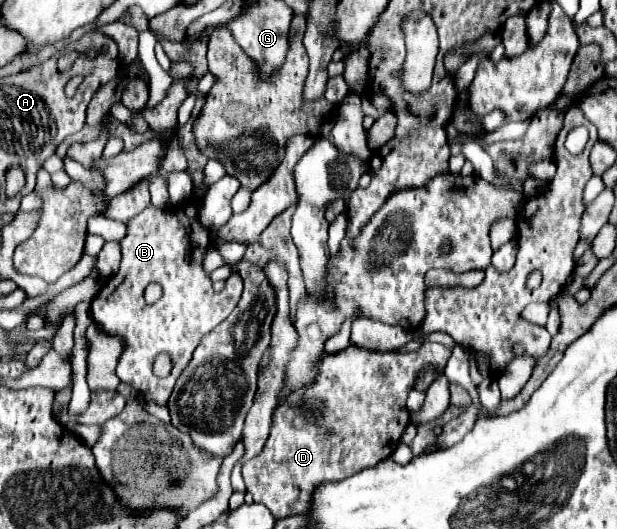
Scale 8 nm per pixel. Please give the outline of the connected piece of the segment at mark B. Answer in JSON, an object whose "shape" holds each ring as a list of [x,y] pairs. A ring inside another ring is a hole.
{"shape":[[[199,201],[187,203],[175,211],[147,207],[127,223],[127,235],[121,239],[121,267],[117,275],[107,279],[91,303],[91,317],[99,329],[125,339],[125,349],[117,363],[117,377],[129,383],[137,393],[149,395],[149,399],[161,407],[167,407],[175,381],[197,347],[193,345],[195,339],[203,339],[203,335],[219,325],[241,297],[241,289],[213,291],[202,266],[205,249],[211,246],[209,230],[199,223]],[[181,215],[187,215],[185,225],[181,225]],[[149,283],[163,285],[163,297],[155,305],[147,305],[143,299],[143,291]],[[159,353],[171,357],[173,369],[169,377],[157,377],[153,373],[153,363]]]}

